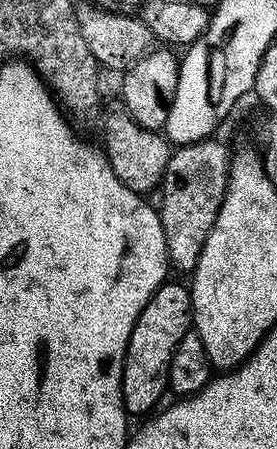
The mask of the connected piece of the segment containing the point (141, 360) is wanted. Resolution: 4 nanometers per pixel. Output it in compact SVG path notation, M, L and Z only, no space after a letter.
M172 281L162 283L161 288L145 303L127 341L121 396L130 416L148 416L158 406L156 403L167 395L171 357L175 357L175 345L183 341L183 337L192 327L193 296L190 288L186 284L184 287L183 284Z

